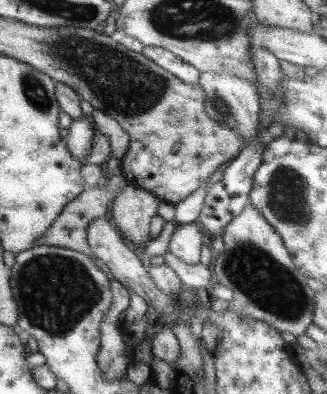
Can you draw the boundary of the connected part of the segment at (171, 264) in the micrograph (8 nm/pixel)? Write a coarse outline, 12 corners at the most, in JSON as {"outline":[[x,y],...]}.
{"outline":[[169,250],[163,264],[180,279],[180,284],[205,294],[214,281],[211,265],[189,265]]}

